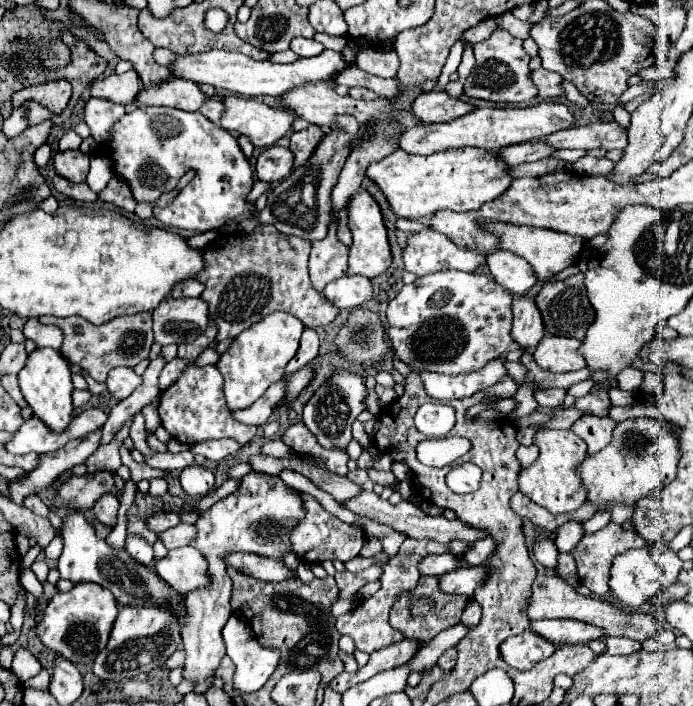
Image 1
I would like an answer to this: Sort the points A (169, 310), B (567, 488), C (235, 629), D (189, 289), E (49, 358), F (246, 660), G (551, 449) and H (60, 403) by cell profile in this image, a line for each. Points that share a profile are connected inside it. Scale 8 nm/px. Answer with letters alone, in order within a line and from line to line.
A
B G
C F
D
E H

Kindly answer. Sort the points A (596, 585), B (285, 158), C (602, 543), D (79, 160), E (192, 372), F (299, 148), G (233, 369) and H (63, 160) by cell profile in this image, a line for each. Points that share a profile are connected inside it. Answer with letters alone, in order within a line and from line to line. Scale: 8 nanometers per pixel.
A C
B
D H
E
F
G

